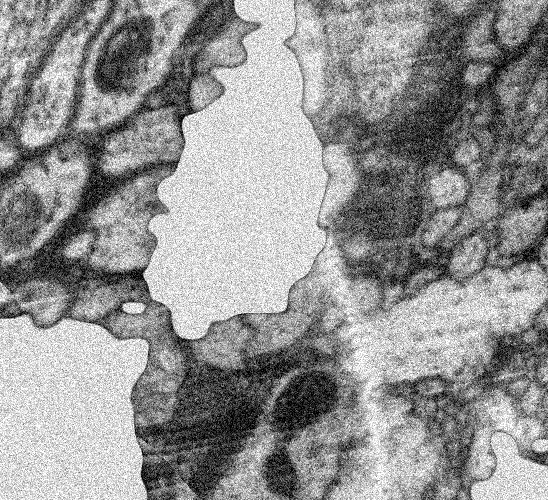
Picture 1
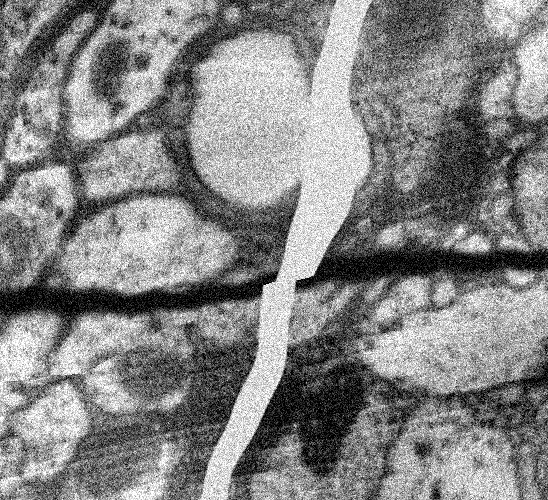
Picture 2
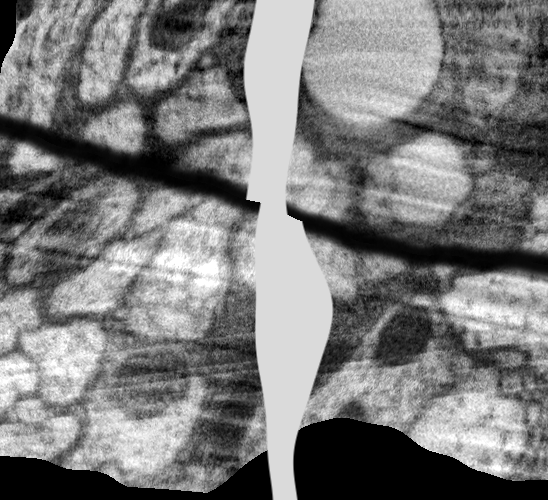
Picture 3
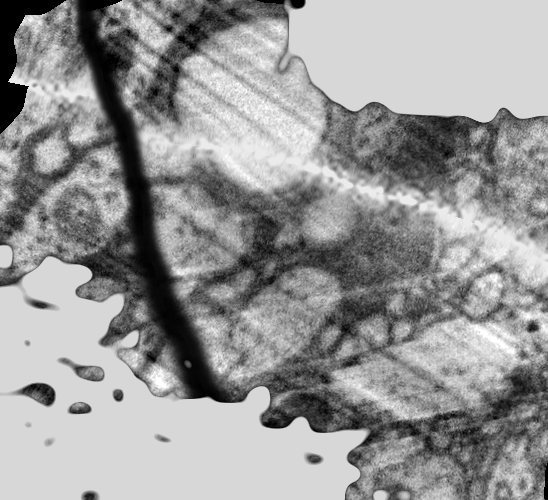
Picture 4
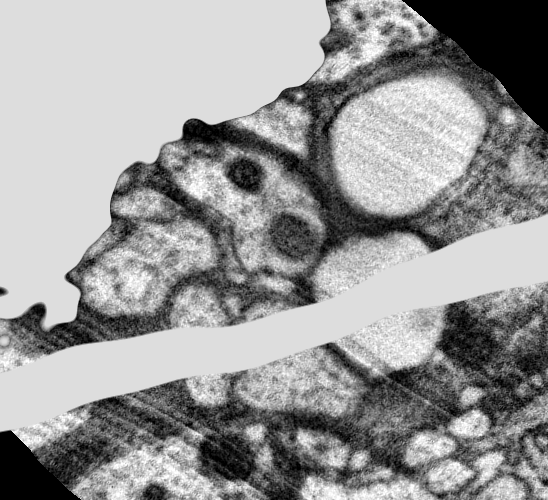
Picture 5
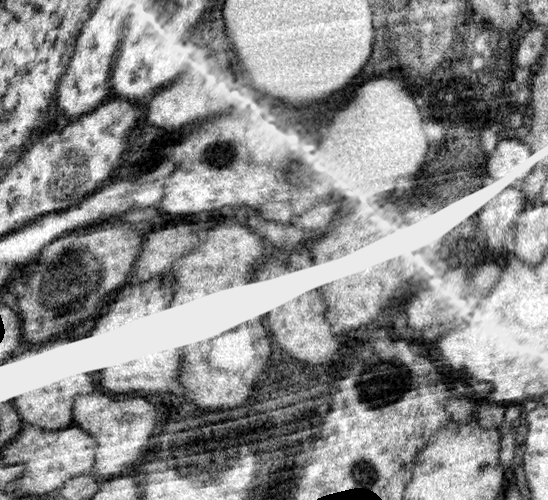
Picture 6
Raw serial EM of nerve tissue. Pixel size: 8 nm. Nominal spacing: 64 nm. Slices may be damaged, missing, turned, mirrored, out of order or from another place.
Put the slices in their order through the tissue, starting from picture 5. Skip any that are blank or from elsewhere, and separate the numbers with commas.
5, 6, 3, 1, 4, 2

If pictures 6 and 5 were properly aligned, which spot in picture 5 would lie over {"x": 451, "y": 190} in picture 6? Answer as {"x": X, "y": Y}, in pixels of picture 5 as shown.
{"x": 407, "y": 410}

